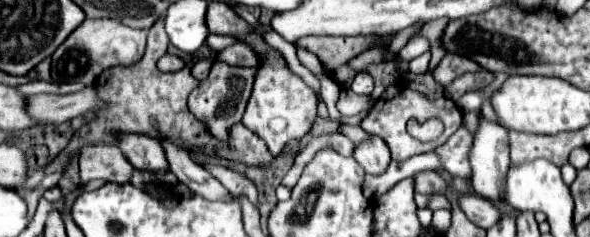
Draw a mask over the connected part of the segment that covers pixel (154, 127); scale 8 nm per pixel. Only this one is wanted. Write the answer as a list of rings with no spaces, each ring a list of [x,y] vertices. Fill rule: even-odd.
[[[161,17],[149,29],[147,49],[145,49],[143,57],[139,59],[139,63],[133,63],[127,67],[111,67],[107,73],[103,71],[99,75],[99,79],[95,81],[95,89],[97,89],[101,99],[109,101],[109,107],[105,111],[99,111],[93,123],[81,127],[73,135],[69,145],[49,163],[49,167],[31,169],[29,171],[31,175],[27,177],[25,185],[17,189],[17,193],[25,199],[25,203],[29,207],[29,219],[33,217],[35,207],[37,207],[39,199],[43,197],[43,193],[57,185],[59,177],[63,175],[63,171],[67,169],[67,165],[75,153],[79,153],[85,145],[113,145],[113,147],[117,147],[119,135],[125,135],[125,133],[137,133],[137,135],[147,135],[147,137],[157,135],[161,141],[171,141],[177,147],[187,149],[189,153],[195,151],[201,155],[209,155],[213,159],[239,161],[239,163],[249,165],[249,167],[271,165],[273,157],[271,157],[267,145],[253,131],[249,131],[243,123],[235,123],[229,129],[229,139],[221,141],[221,139],[215,139],[211,135],[209,127],[203,121],[199,121],[191,115],[191,111],[187,109],[187,97],[199,85],[199,81],[191,75],[189,65],[185,65],[183,69],[179,69],[175,73],[163,73],[157,67],[157,59],[161,55],[165,55],[165,45],[169,45],[169,39],[167,39],[167,33],[163,29],[163,17]]]

